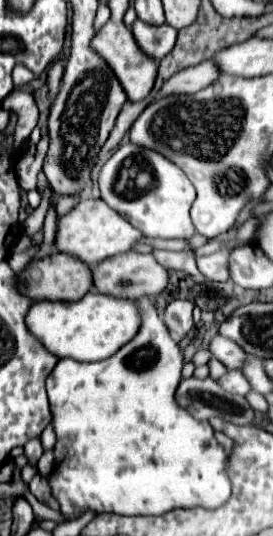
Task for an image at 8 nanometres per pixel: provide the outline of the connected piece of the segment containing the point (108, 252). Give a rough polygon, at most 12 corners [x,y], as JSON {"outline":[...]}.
{"outline":[[101,198],[57,218],[55,250],[93,266],[141,238]]}

